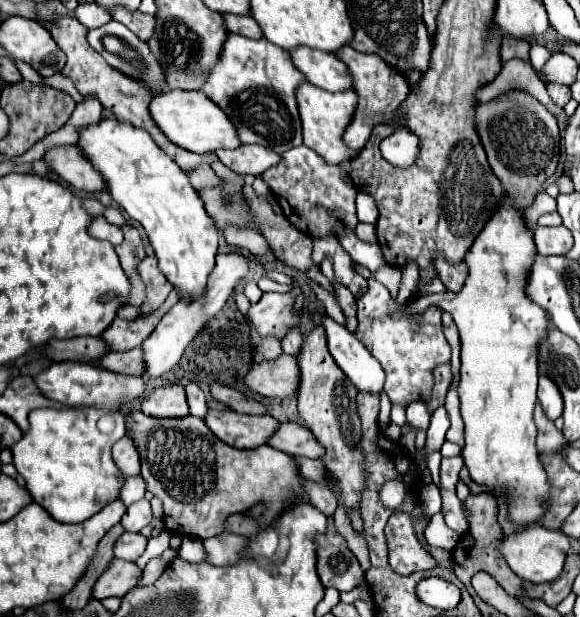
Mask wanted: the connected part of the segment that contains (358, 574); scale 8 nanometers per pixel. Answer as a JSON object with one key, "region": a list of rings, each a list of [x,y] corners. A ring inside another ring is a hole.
{"region":[[[328,519],[326,535],[316,537],[318,543],[318,577],[324,587],[352,591],[364,583],[364,571],[348,549],[346,539],[338,533],[334,519]]]}

